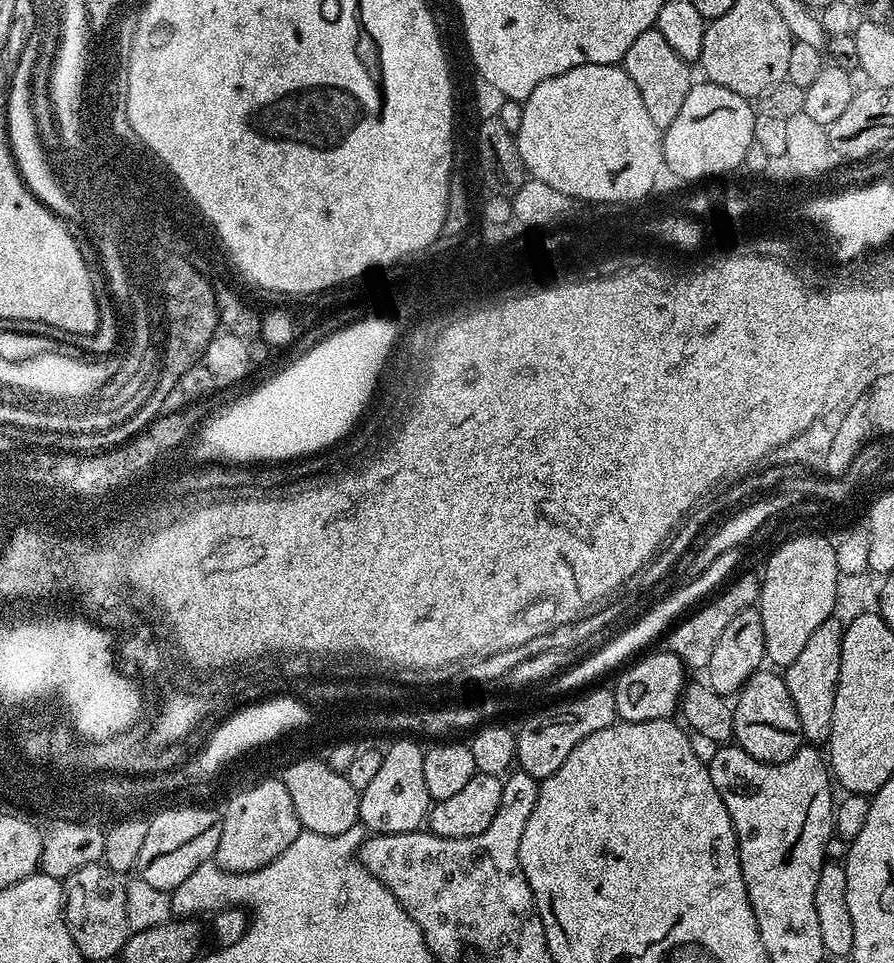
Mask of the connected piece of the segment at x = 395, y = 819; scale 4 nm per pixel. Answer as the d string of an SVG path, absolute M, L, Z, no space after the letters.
M396 738L389 748L383 749L382 767L378 769L378 775L370 781L370 786L360 793L360 824L369 833L381 832L414 832L427 821L430 811L430 801L426 790L426 777L422 771L425 749L419 748L412 738Z

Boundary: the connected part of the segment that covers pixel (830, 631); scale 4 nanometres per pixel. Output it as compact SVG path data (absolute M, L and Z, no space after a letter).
M835 619L822 622L814 634L806 642L806 647L794 658L792 664L783 669L782 675L786 682L786 690L790 690L790 698L794 698L794 710L798 710L798 722L802 726L805 741L812 746L827 745L830 738L830 726L834 722L834 698L838 690L838 674L842 666L842 638L844 625Z

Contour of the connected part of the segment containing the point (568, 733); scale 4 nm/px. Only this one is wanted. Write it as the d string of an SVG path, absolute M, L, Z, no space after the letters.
M611 687L595 688L561 699L564 700L561 704L552 704L534 713L518 728L516 758L519 771L530 774L538 782L550 778L582 738L590 738L590 734L598 734L598 730L606 730L606 726L617 723L615 691Z

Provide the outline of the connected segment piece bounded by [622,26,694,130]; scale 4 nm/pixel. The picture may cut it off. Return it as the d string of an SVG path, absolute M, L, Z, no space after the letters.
M653 26L638 34L626 50L622 67L626 74L630 74L630 82L638 86L638 94L642 94L642 102L646 106L646 114L650 114L654 126L666 129L674 118L678 118L678 110L682 110L682 102L686 102L686 94L690 94L694 77L689 61L678 58L678 53L672 49L670 42L662 38L662 34Z

